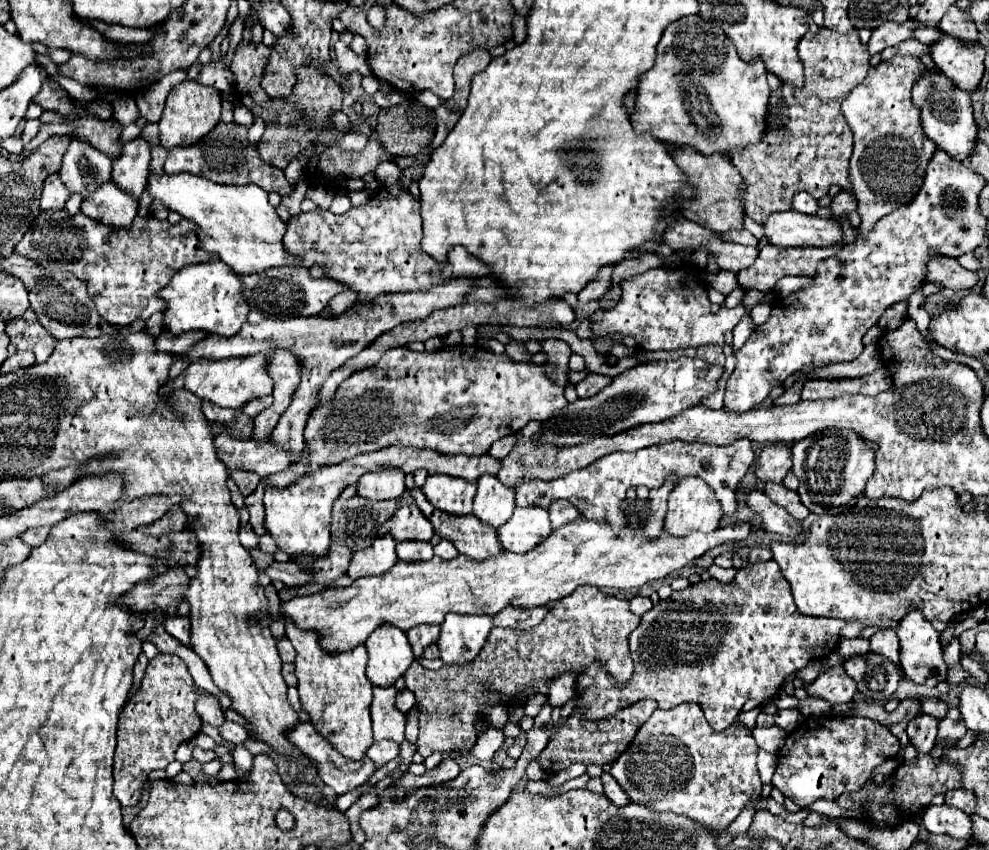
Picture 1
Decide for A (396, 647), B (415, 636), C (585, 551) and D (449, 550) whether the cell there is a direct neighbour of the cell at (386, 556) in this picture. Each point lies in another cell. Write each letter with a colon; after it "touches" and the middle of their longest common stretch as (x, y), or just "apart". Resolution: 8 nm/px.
A: apart
B: apart
C: touches (376, 575)
D: apart

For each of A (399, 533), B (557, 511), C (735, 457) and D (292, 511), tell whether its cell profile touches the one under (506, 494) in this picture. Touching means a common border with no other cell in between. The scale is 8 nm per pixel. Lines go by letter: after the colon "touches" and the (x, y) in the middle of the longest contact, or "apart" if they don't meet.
A: apart
B: apart
C: touches (515, 497)
D: touches (485, 474)

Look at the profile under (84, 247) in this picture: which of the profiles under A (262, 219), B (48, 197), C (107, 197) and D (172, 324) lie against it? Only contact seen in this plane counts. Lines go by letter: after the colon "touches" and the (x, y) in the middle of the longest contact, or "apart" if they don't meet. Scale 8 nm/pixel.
A: touches (199, 238)
B: touches (52, 210)
C: touches (107, 223)
D: touches (174, 275)

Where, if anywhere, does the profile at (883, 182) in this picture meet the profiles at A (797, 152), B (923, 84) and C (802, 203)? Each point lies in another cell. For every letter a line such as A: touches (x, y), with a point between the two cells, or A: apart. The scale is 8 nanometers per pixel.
A: touches (851, 129)
B: touches (919, 111)
C: apart

